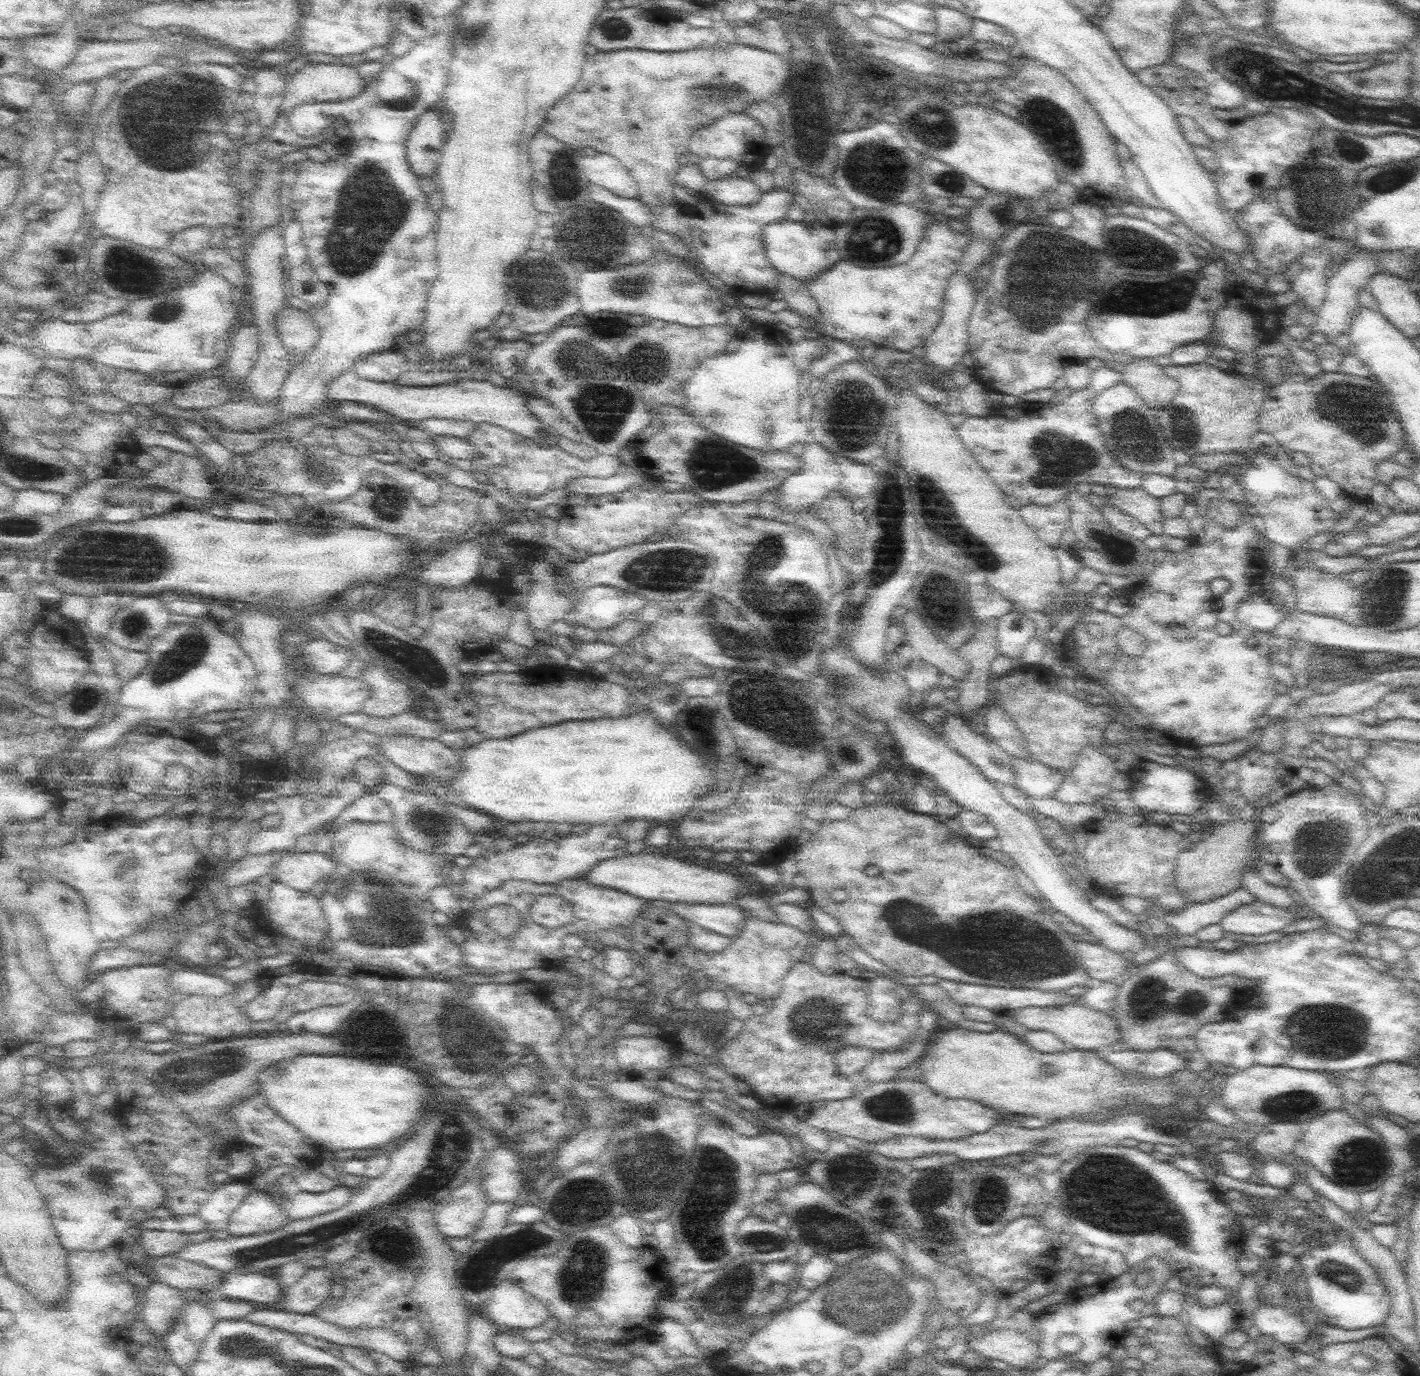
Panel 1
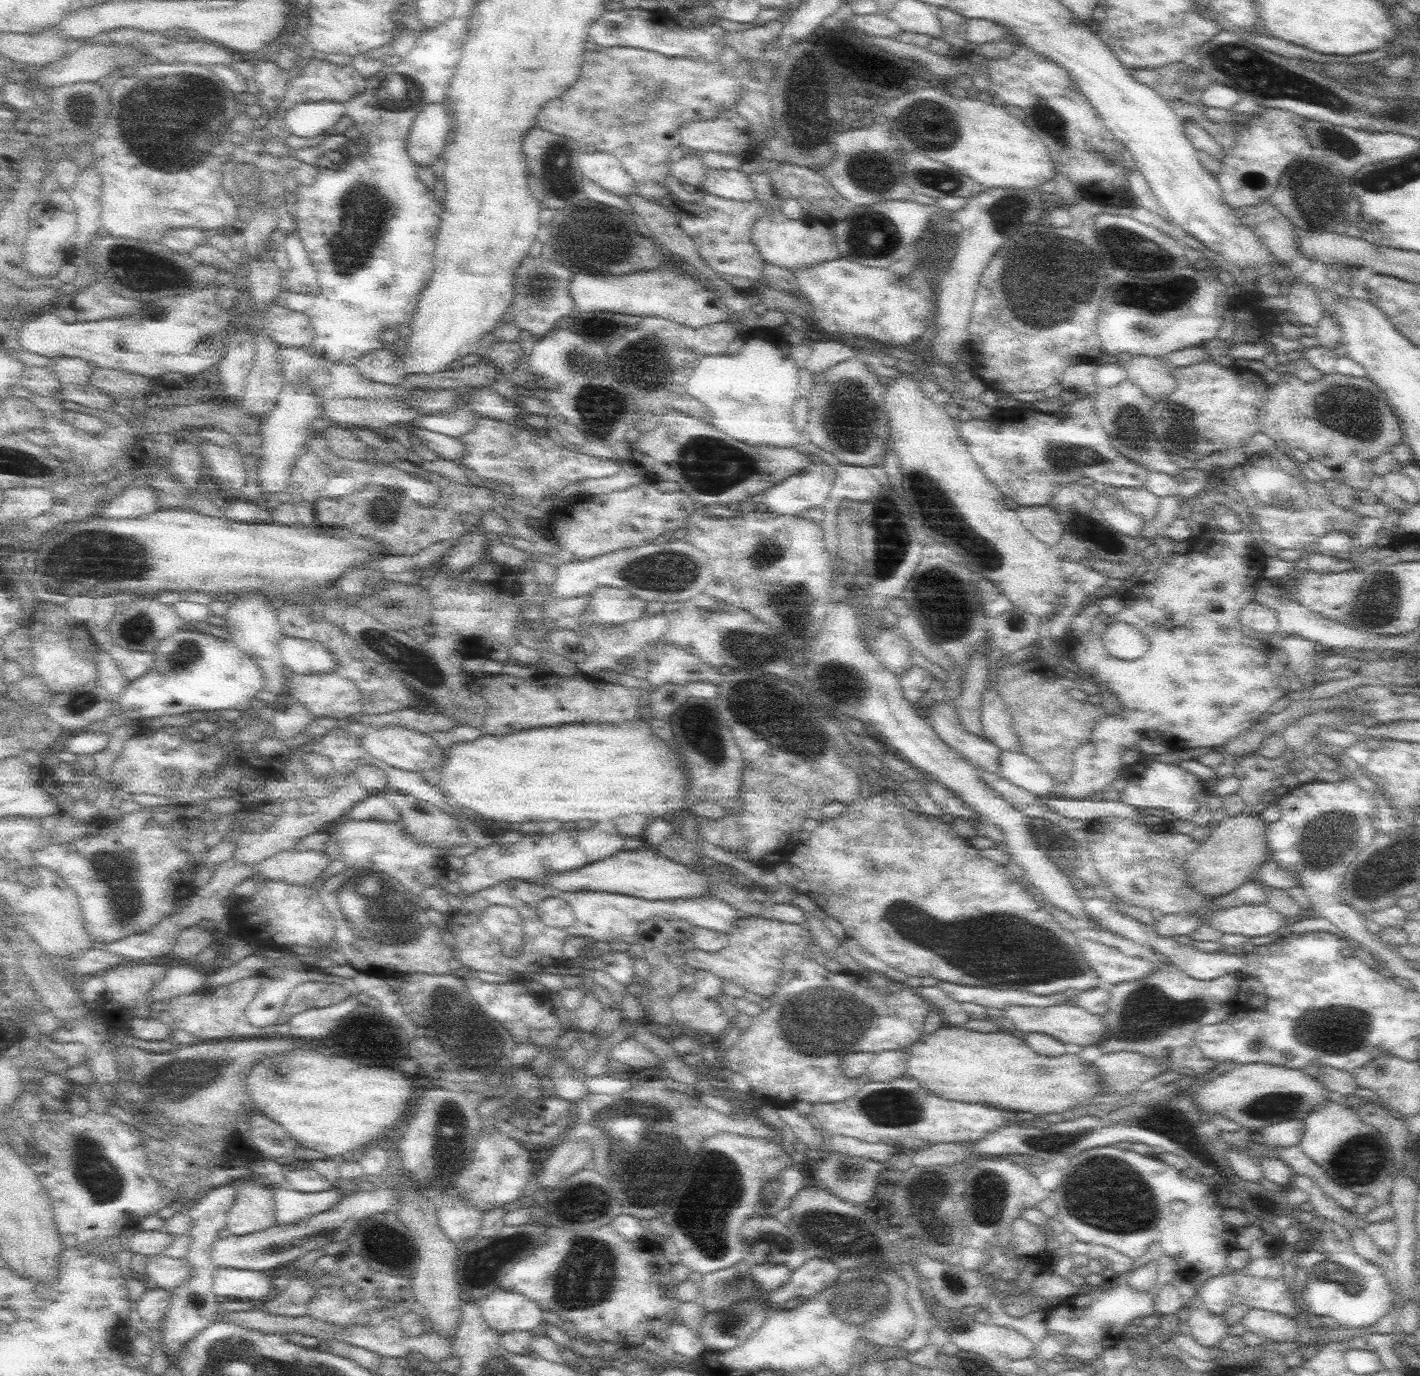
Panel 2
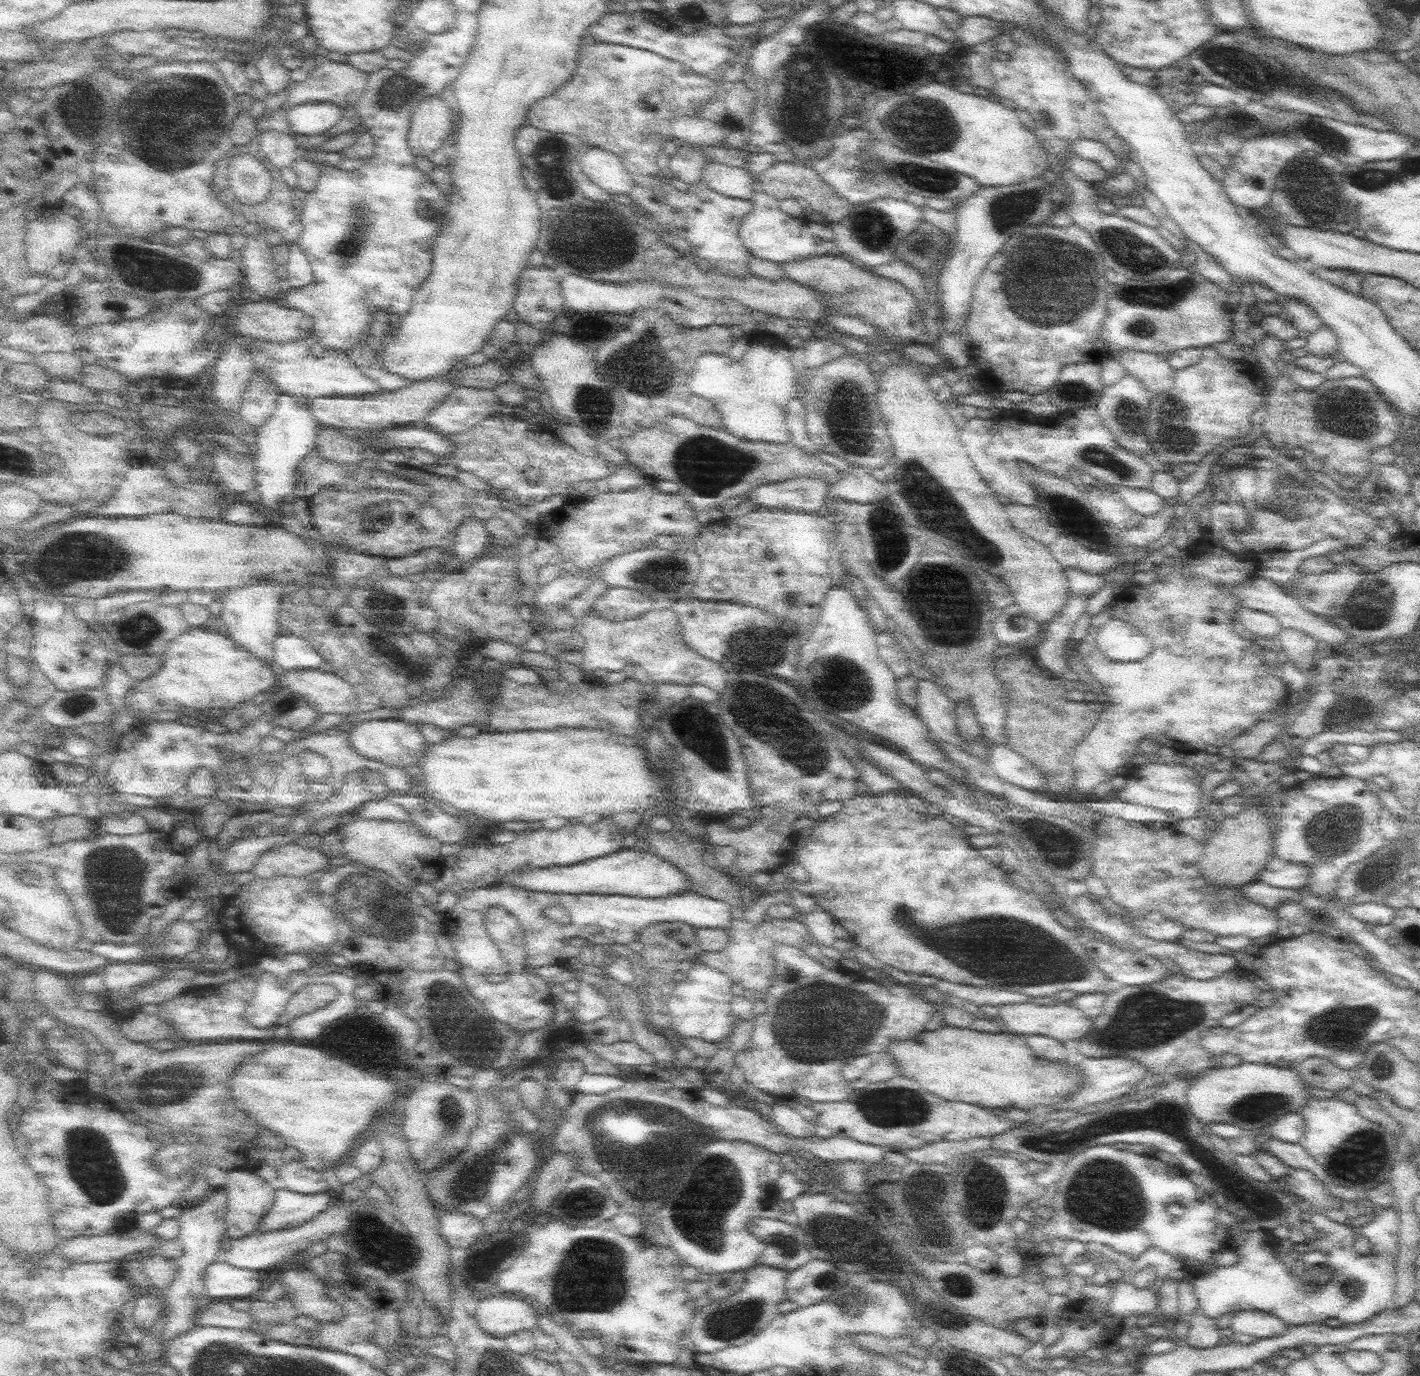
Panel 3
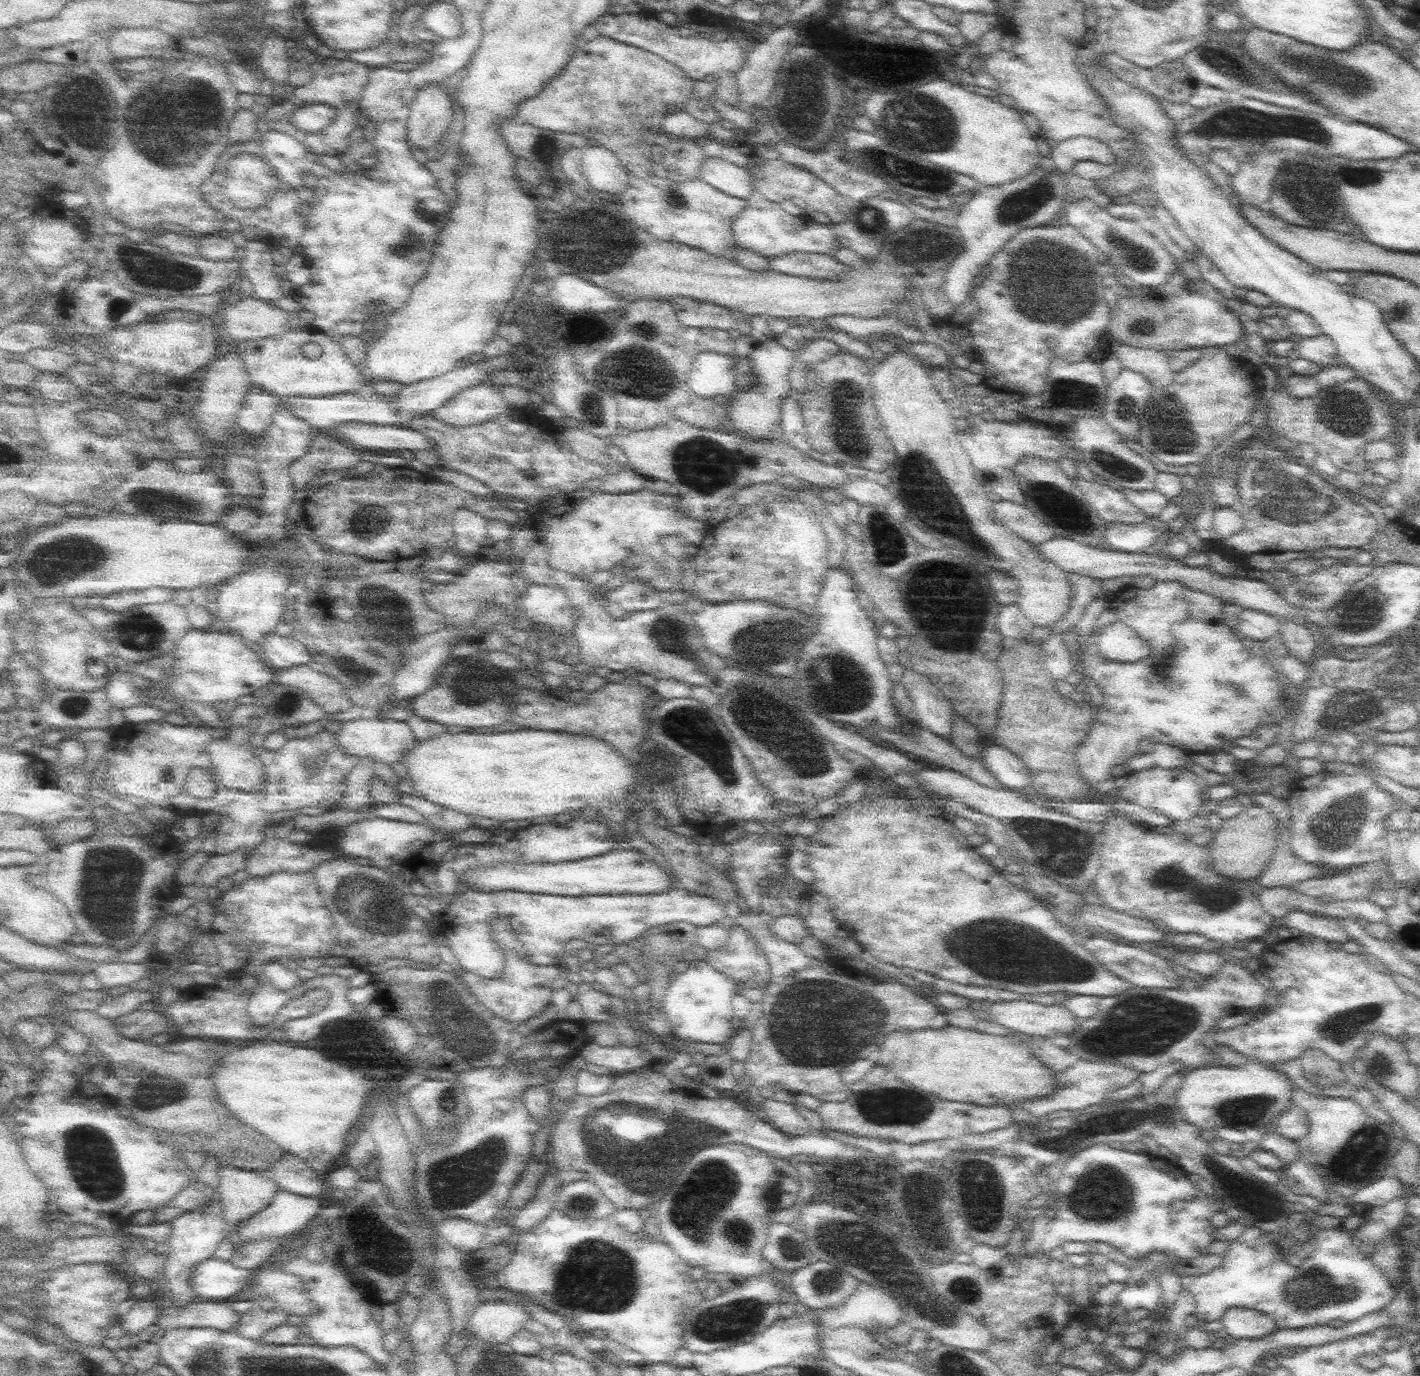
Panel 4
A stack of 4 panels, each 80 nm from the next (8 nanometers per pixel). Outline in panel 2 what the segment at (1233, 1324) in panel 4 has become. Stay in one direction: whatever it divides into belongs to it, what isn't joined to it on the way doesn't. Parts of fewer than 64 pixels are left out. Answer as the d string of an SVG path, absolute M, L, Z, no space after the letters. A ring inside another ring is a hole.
M1252 1308L1241 1320L1250 1332L1259 1334L1263 1339L1270 1339L1279 1344L1294 1344L1298 1336L1296 1320L1284 1314L1276 1314L1270 1310Z

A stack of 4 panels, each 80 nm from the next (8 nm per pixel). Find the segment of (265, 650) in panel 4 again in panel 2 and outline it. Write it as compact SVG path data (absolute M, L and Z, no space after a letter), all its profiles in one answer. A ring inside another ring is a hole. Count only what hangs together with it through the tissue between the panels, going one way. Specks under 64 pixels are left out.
M285 636L279 647L285 666L296 674L326 674L337 668L336 655L317 640Z

